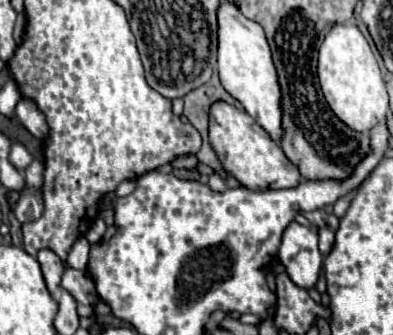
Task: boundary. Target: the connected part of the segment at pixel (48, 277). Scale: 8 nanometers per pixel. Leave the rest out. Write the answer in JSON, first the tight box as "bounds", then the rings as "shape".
{"bounds":[37,251,64,293],"shape":[[[39,251],[37,253],[37,261],[41,265],[47,289],[51,293],[55,293],[61,285],[61,277],[63,277],[64,266],[61,259],[57,259],[57,255],[53,255],[53,251]]]}

